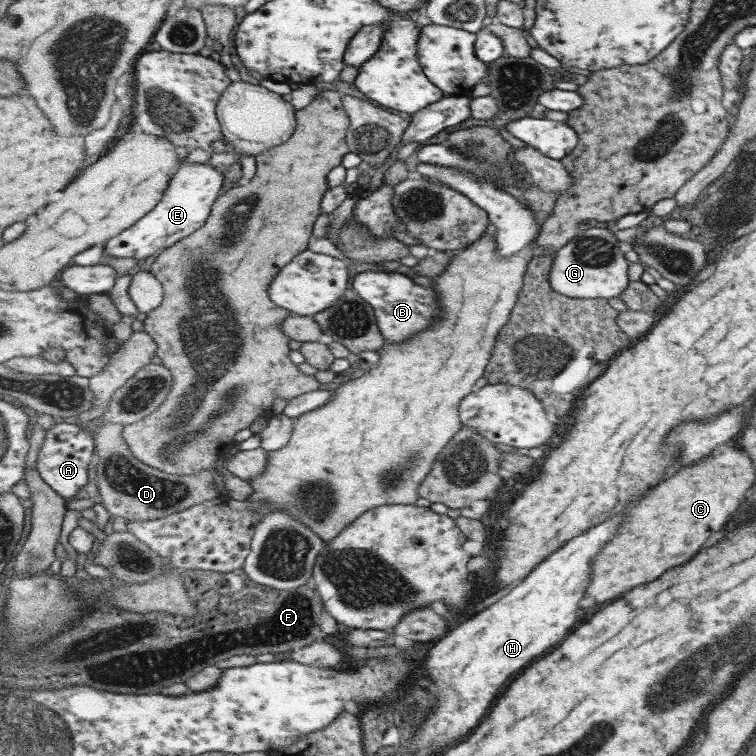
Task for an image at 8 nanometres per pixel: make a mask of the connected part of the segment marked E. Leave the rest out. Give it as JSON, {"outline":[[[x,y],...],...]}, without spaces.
{"outline":[[[210,160],[203,164],[185,162],[179,165],[173,175],[170,187],[165,191],[162,201],[135,226],[124,230],[106,243],[104,254],[107,257],[136,258],[140,261],[154,260],[165,249],[199,231],[208,222],[215,200],[219,199],[217,192],[223,190],[223,182],[225,182],[221,169],[213,167]]]}

